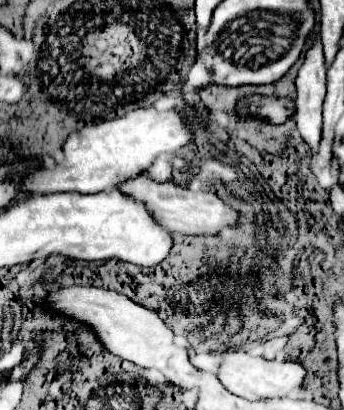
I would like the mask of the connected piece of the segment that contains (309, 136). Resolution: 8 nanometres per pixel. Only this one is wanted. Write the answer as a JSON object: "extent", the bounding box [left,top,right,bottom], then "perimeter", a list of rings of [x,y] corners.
{"extent":[295,41,327,153],"perimeter":[[[315,41],[313,47],[305,53],[303,67],[297,75],[297,101],[295,101],[295,119],[297,129],[303,141],[315,153],[321,143],[323,129],[323,101],[327,93],[327,71],[323,61],[321,43]]]}

